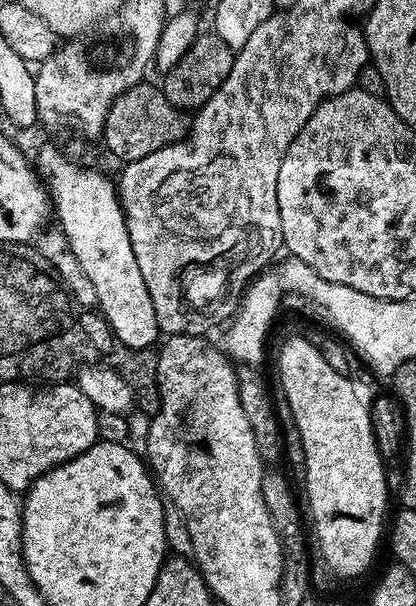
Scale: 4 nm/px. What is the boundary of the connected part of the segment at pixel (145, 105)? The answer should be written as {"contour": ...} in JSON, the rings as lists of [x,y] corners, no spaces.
{"contour":[[[139,83],[124,91],[112,103],[112,107],[108,107],[101,140],[106,141],[107,147],[119,157],[119,162],[122,163],[144,159],[144,155],[152,155],[152,151],[177,145],[188,133],[187,114],[172,103],[168,103],[168,99],[157,84],[146,84]]]}

